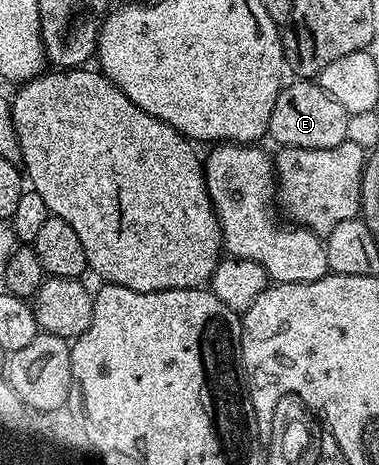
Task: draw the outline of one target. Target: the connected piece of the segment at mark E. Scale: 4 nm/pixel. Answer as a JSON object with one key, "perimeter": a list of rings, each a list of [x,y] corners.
{"perimeter":[[[296,80],[282,85],[279,96],[275,100],[275,108],[271,111],[271,124],[268,137],[274,138],[278,147],[307,148],[322,150],[335,148],[347,140],[347,120],[350,114],[316,81]]]}

